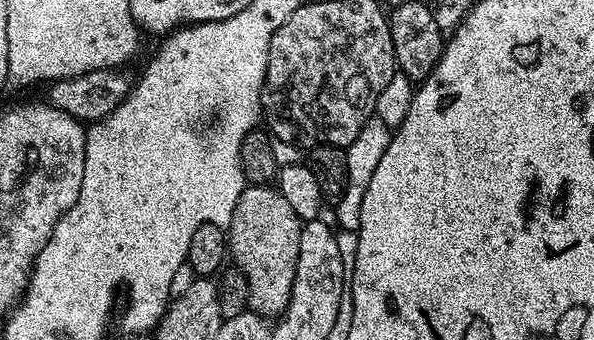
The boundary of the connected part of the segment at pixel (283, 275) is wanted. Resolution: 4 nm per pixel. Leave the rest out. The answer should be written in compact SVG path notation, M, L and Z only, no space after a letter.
M244 191L235 206L235 214L227 236L230 257L236 271L241 272L249 283L249 308L259 316L277 318L288 309L293 295L293 283L297 281L297 259L299 246L302 244L303 220L300 220L294 206L282 198L275 200L249 200L249 193Z

